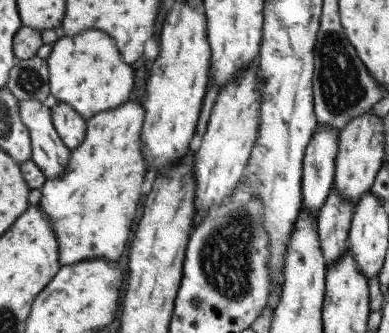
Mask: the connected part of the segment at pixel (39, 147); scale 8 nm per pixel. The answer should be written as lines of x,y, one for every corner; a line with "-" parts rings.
19,101
18,112
29,132
30,159
46,179
60,177
67,167
70,150
64,146
52,126
49,102

